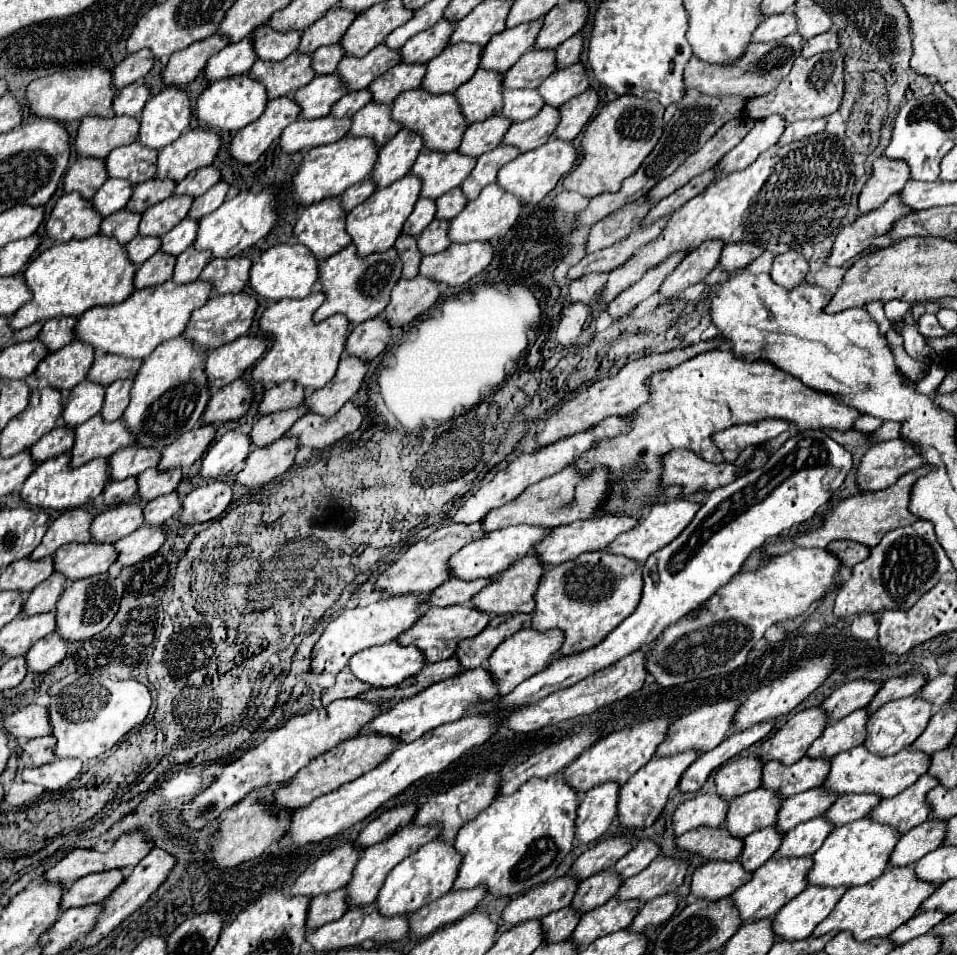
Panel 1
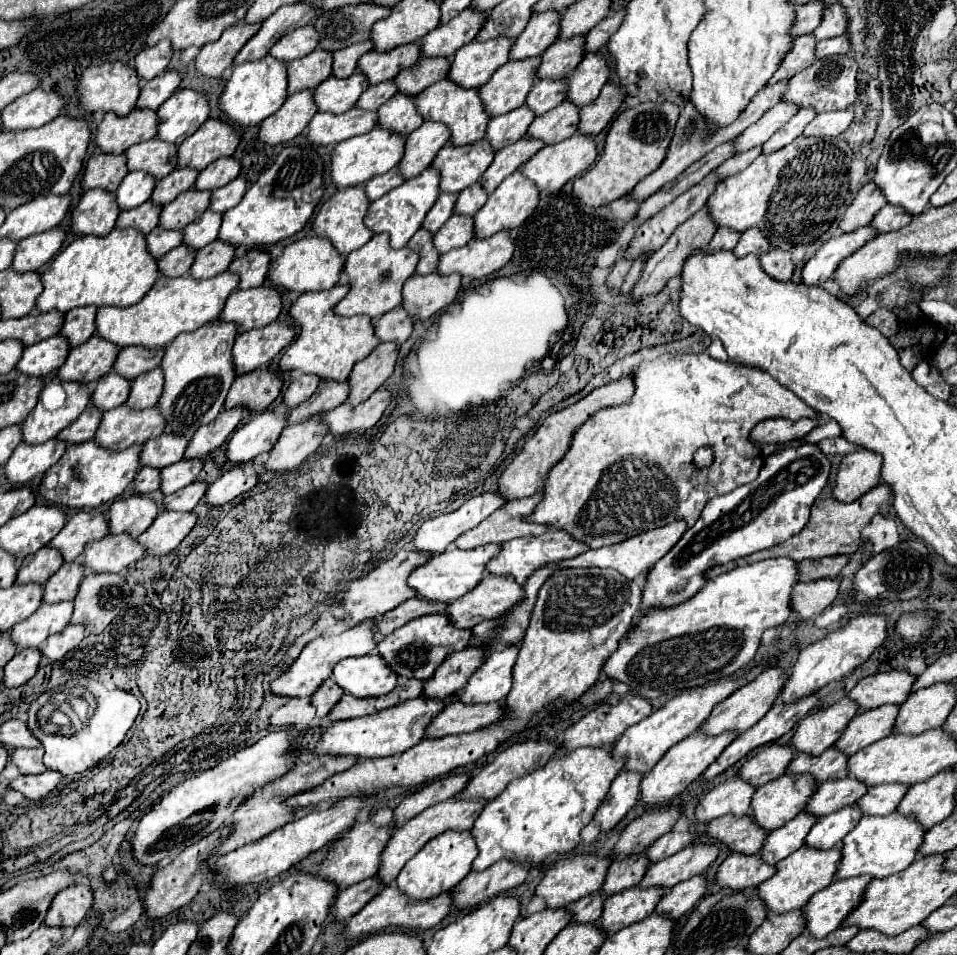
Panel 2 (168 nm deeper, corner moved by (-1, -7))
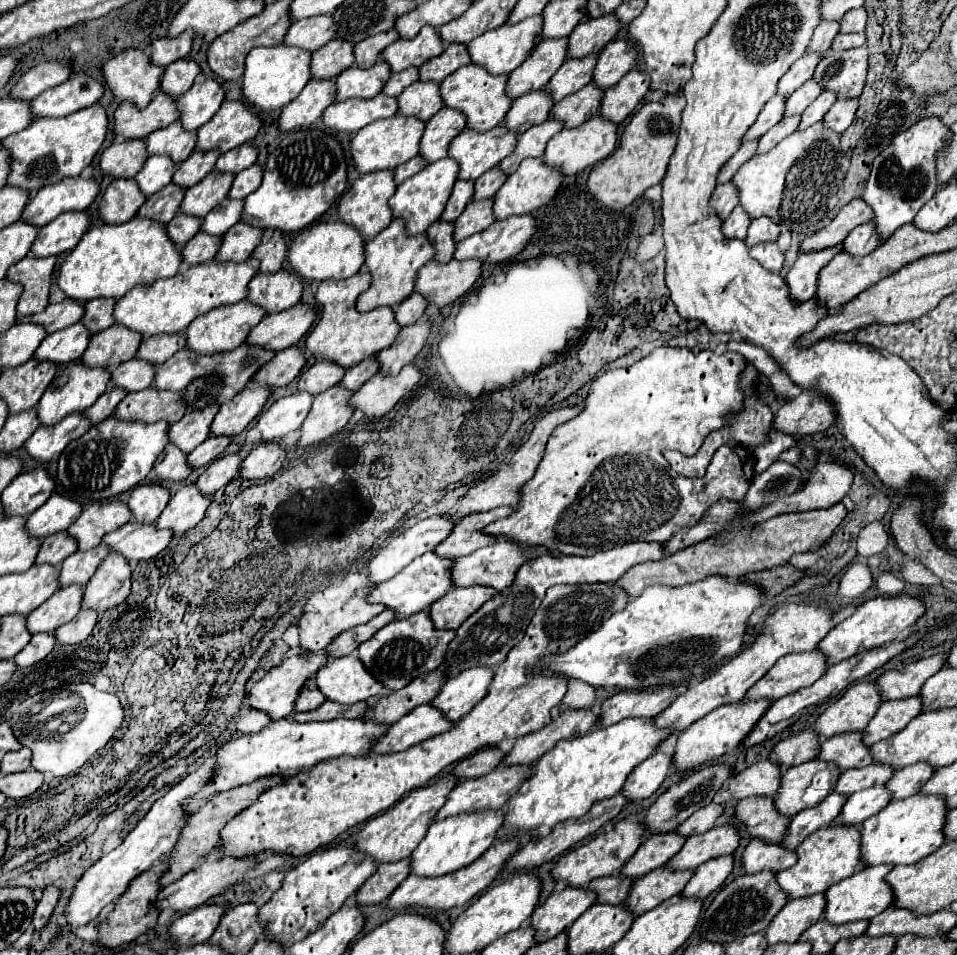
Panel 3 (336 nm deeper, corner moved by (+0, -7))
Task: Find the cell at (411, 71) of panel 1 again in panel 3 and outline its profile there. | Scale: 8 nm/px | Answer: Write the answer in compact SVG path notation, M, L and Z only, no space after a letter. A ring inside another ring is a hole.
M449 44L445 46L443 54L429 58L421 68L419 68L419 80L421 82L435 82L439 84L445 76L449 76L451 72L455 72L461 66L467 66L469 54L467 54L467 46L463 44Z

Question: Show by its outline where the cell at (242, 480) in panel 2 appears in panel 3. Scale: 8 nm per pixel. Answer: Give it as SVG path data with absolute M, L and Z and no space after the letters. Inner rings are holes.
M277 442L257 444L241 462L239 478L241 480L265 480L275 476L285 460L285 450Z

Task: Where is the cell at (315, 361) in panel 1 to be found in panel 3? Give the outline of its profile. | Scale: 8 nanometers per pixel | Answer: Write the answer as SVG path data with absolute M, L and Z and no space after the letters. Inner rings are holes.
M361 268L355 276L347 280L325 280L319 284L315 300L321 310L319 312L321 318L317 320L317 324L311 328L311 332L305 338L307 352L321 354L323 360L335 362L337 366L351 368L393 344L401 328L397 326L391 308L377 308L367 314L361 314L355 310L355 300L363 290L369 288L369 282L371 282L369 272Z

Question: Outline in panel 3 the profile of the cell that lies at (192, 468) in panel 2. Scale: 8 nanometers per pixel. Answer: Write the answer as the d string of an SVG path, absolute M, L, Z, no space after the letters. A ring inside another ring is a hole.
M207 438L201 446L197 446L193 452L187 454L187 464L197 470L203 468L207 464L211 464L217 456L223 454L223 450L227 448L227 444L231 442L231 438Z

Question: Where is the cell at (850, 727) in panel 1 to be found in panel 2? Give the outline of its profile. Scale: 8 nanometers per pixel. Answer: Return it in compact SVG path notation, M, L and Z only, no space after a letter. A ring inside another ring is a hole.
M884 704L874 710L860 712L850 724L848 730L836 742L836 748L844 754L852 756L858 750L866 748L868 744L886 738L894 732L894 722L900 712L898 704Z

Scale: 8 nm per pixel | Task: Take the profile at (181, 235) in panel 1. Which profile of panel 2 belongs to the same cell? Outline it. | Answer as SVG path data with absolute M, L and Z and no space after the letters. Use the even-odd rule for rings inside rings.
M206 210L200 218L196 218L192 224L184 228L184 244L192 246L194 250L204 248L206 244L214 242L218 238L222 214Z

